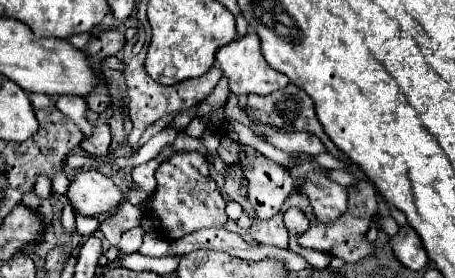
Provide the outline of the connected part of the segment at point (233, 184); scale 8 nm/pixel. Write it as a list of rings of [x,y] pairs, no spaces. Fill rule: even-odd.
[[[234,164],[234,166],[232,166],[232,176],[226,178],[226,192],[228,192],[228,196],[230,196],[232,200],[236,200],[236,202],[242,204],[244,212],[246,212],[250,218],[254,218],[252,204],[250,204],[248,198],[246,198],[246,180],[244,180],[244,174],[242,174],[240,164]]]

